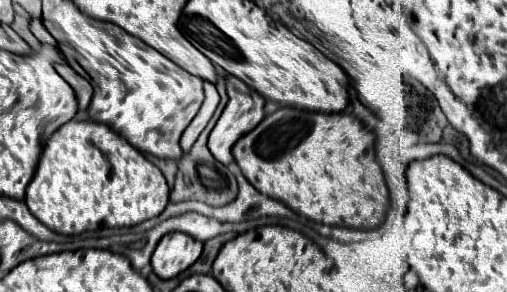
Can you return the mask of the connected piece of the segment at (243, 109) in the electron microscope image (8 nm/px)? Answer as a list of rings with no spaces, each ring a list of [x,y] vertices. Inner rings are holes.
[[[227,75],[227,95],[229,95],[229,103],[227,107],[223,109],[217,125],[213,127],[211,135],[209,135],[209,151],[213,153],[213,157],[223,163],[223,165],[229,165],[233,161],[233,155],[231,155],[231,147],[235,145],[235,141],[243,135],[247,135],[253,127],[257,127],[261,123],[261,119],[265,117],[265,99],[263,95],[259,95],[257,91],[249,89],[241,79],[233,77],[233,75]]]

